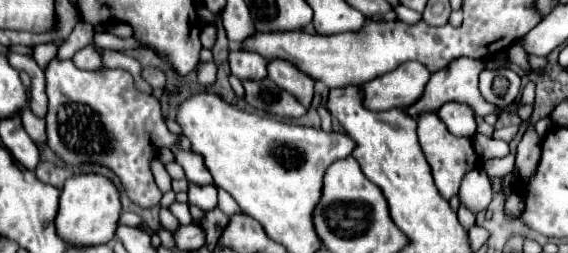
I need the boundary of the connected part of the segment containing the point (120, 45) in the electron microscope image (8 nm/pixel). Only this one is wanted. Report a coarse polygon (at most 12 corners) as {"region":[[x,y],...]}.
{"region":[[107,31],[93,40],[100,48],[126,51],[144,47],[133,36],[121,39]]}

